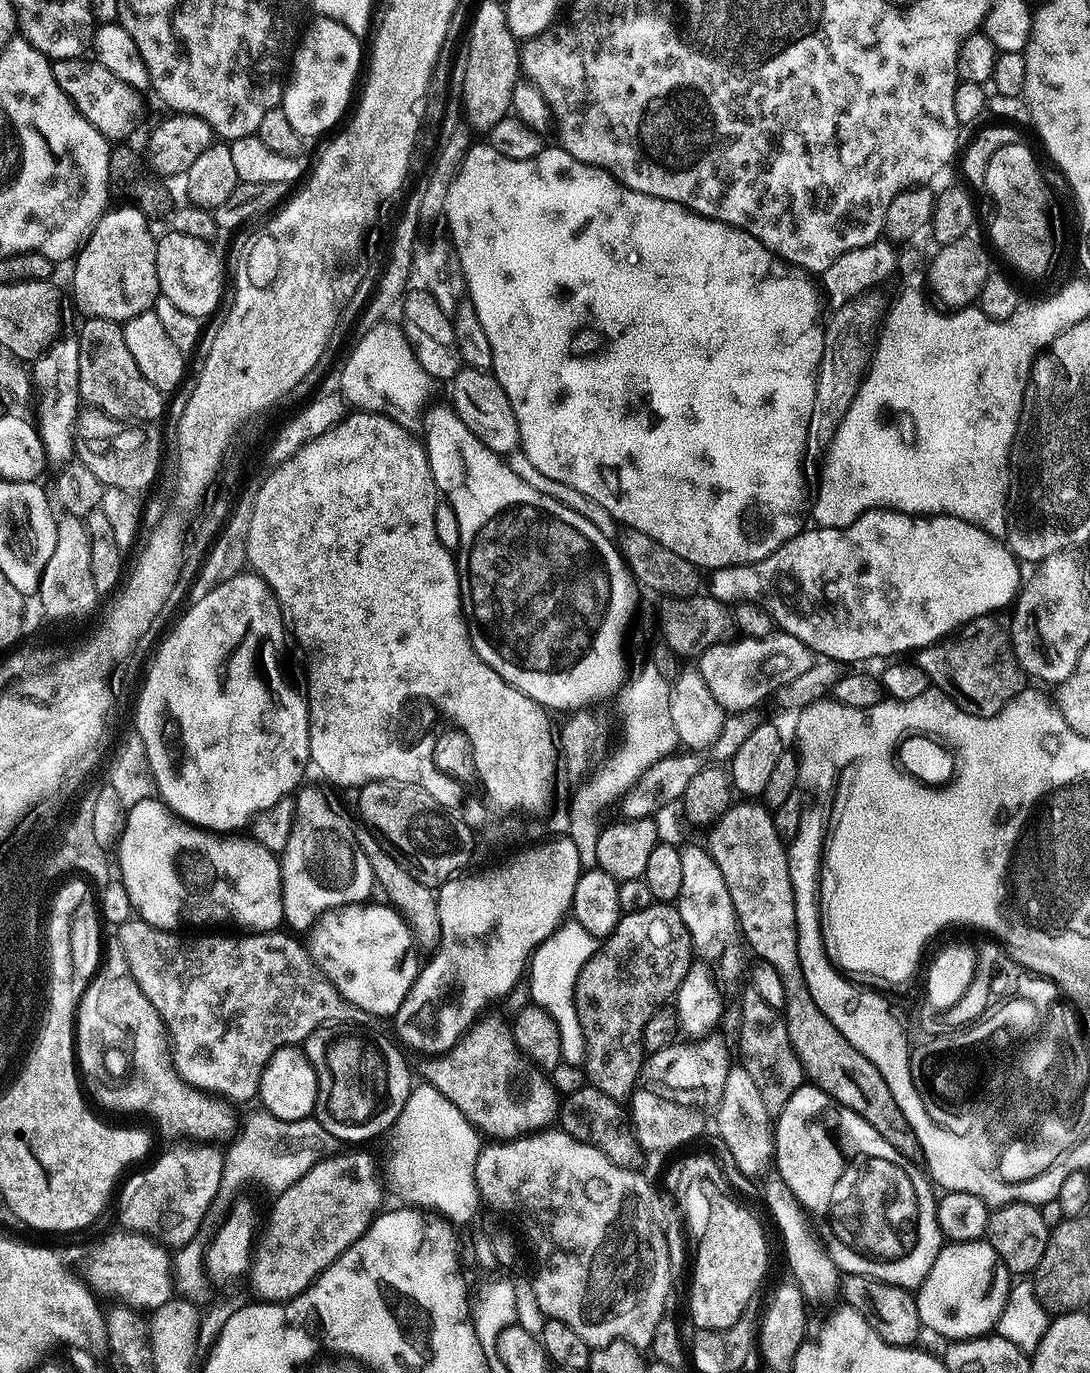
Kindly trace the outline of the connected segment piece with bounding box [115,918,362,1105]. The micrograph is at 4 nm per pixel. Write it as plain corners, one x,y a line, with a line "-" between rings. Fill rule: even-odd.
130,918
126,922
122,922
115,929
115,932
115,943
124,951
124,961
128,963
128,972
134,978
134,982
138,982
142,994
146,994
146,998
150,998
150,1006
154,1006
154,1010
158,1010
158,1014
162,1018
164,1031
170,1045
172,1066
177,1075
189,1087
196,1088
199,1092
211,1094
216,1098
223,1098
233,1105
244,1104
247,1100
255,1101
257,1099
264,1063
268,1061
270,1054
274,1054
274,1050
287,1044
303,1045
304,1039
321,1026
356,1026
356,1023
362,1019
360,1009
352,1007
349,1000
342,998
340,991
328,981
326,974
312,961
311,951
305,945
303,948
296,941
299,939
287,931
253,931
251,934
244,934
248,936
196,936
191,940
188,936
179,936
181,934
179,931
155,928
142,919

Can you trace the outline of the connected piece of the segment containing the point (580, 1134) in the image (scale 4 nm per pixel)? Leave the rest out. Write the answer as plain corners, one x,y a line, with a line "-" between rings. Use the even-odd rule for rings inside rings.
583,1087
574,1089
565,1100
563,1097
559,1101
559,1127
563,1131
569,1132
575,1140
581,1140
598,1150
602,1150
602,1154
606,1154
606,1158
610,1158
610,1162
623,1168
636,1168
641,1163
642,1151
626,1123
625,1109
624,1112
620,1109
622,1107
621,1101
606,1095
597,1088

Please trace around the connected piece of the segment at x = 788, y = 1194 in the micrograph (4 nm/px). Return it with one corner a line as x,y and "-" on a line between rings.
773,1178
764,1188
764,1200
768,1203
768,1212
780,1231
780,1240
784,1243
784,1256
788,1259
791,1279
800,1287
800,1293
809,1305
828,1304
842,1292
842,1273
828,1253
825,1241
821,1240
810,1223
810,1217
804,1207
797,1202
790,1186
779,1178

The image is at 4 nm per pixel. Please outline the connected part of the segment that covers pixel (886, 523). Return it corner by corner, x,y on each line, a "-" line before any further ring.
874,508
870,512
863,512
853,524
848,524
844,528
822,528
819,526
805,527
794,538
790,538
782,546
778,546
778,550
774,550
774,554
770,554
766,558
762,558
757,564
739,564
738,566
726,566
725,568
711,569
710,576
712,576
712,588
710,588
710,594
716,600
723,600
725,604
732,606
742,600
754,600
757,604
761,604
766,611
772,616
772,623
781,632
789,632
794,638
798,638
807,648
811,648
813,653
817,657
825,660
834,660
844,666
856,666
859,660
876,660
879,656
892,656
888,658
896,658
899,652
909,652
909,654
915,653
922,648
929,648
931,644
935,644
947,637
949,634
955,633
961,626
969,624
972,620
977,620
980,616
987,614
996,614
999,608
1004,608
1013,603
1017,597
1017,593
1021,589
1022,577
1020,578
1021,565
1018,563
1015,556
1013,556
1011,550
1008,548
1007,543
1001,542
997,537
991,536
988,532
983,532
978,526
974,526
970,522
966,522
962,518
957,516
946,516
943,514
909,514
907,512
897,512
891,508

